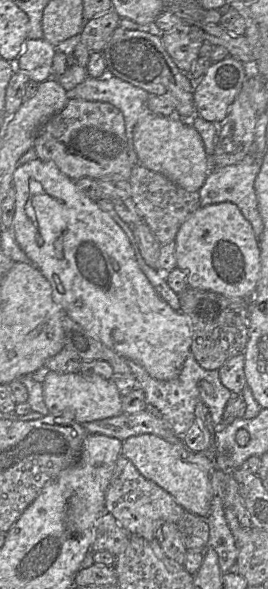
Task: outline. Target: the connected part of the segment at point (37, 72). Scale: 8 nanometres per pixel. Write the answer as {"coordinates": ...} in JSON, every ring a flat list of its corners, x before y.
{"coordinates":[[27,39,24,50,17,59,17,70,24,72,30,80,41,83,52,77,53,58,57,49,48,41,43,39]]}

